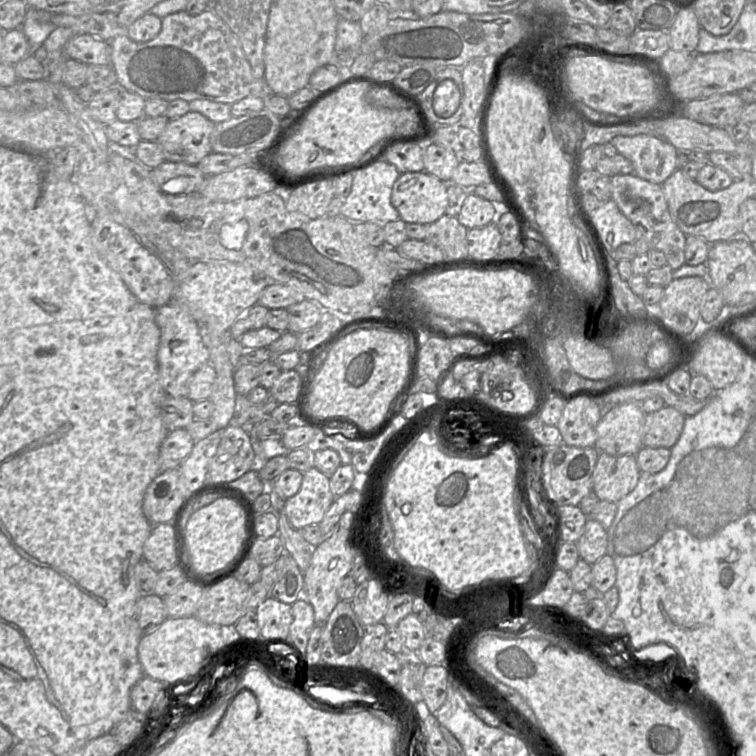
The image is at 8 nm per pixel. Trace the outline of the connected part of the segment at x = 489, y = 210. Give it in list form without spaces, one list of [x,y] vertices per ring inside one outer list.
[[[468,192],[457,219],[467,229],[473,229],[494,222],[499,212],[499,207],[491,201]]]

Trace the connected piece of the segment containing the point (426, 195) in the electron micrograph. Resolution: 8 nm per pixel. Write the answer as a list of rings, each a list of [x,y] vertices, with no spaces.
[[[426,171],[401,173],[392,188],[391,203],[405,223],[431,224],[446,212],[447,185]]]

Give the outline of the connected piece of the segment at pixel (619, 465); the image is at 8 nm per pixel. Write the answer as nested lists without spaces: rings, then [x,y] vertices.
[[[599,453],[592,473],[592,491],[599,500],[617,503],[635,489],[640,475],[635,455]]]

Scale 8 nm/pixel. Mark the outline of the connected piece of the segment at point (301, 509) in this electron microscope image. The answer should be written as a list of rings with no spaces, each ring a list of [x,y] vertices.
[[[312,467],[303,473],[299,491],[285,501],[285,513],[296,529],[319,524],[335,500],[330,478]]]

